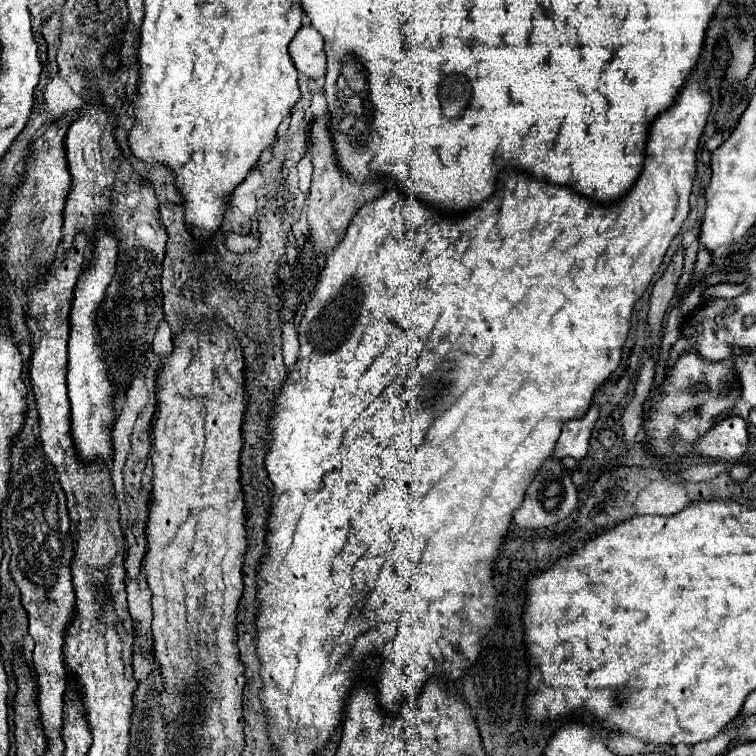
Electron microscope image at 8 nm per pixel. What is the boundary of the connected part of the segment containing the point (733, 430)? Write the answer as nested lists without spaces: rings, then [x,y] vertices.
[[[727,417],[723,423],[717,423],[717,427],[705,433],[697,443],[693,443],[691,451],[701,457],[733,461],[747,451],[747,443],[747,423],[739,417]]]

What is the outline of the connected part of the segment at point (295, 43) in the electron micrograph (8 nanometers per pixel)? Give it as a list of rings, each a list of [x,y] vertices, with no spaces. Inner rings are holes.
[[[303,23],[303,27],[297,31],[289,45],[291,59],[295,67],[311,77],[319,79],[325,75],[325,51],[323,51],[323,35],[315,31],[309,23]]]

